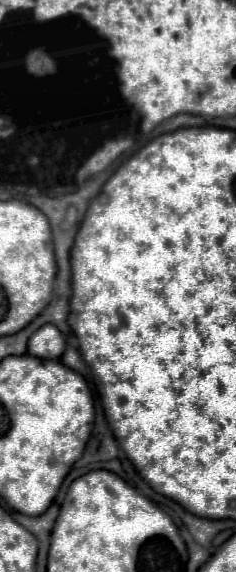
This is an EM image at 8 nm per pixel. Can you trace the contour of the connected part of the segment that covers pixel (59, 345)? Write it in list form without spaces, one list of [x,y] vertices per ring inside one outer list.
[[[53,324],[41,326],[41,328],[29,338],[29,344],[27,344],[27,352],[29,352],[31,356],[37,356],[37,358],[57,360],[57,358],[61,358],[63,350],[65,350],[65,340],[63,340],[59,328],[53,326]]]

